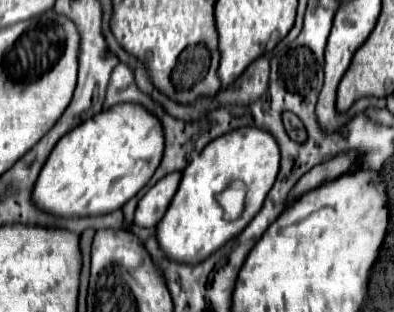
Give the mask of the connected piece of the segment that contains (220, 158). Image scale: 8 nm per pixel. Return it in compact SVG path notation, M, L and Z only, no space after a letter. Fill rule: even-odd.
M241 127L213 139L201 155L197 155L189 167L183 171L183 179L171 205L163 219L157 223L157 241L161 251L171 261L197 265L205 261L211 253L223 247L231 237L239 235L247 223L257 215L263 205L265 195L275 183L279 171L279 145L271 133L257 127ZM233 181L243 181L247 185L245 209L239 219L227 221L223 217L223 207L217 201L217 195L225 191Z

